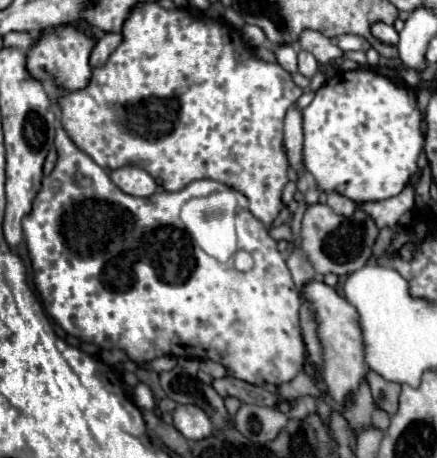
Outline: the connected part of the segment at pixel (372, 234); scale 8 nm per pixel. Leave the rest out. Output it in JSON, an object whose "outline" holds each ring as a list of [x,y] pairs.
{"outline":[[[315,203],[307,205],[305,209],[301,235],[301,249],[307,253],[311,265],[315,265],[317,275],[349,275],[367,265],[367,261],[373,257],[373,245],[377,241],[379,227],[375,219],[361,207],[357,207],[357,211],[351,217],[345,217],[335,213],[327,203]]]}

